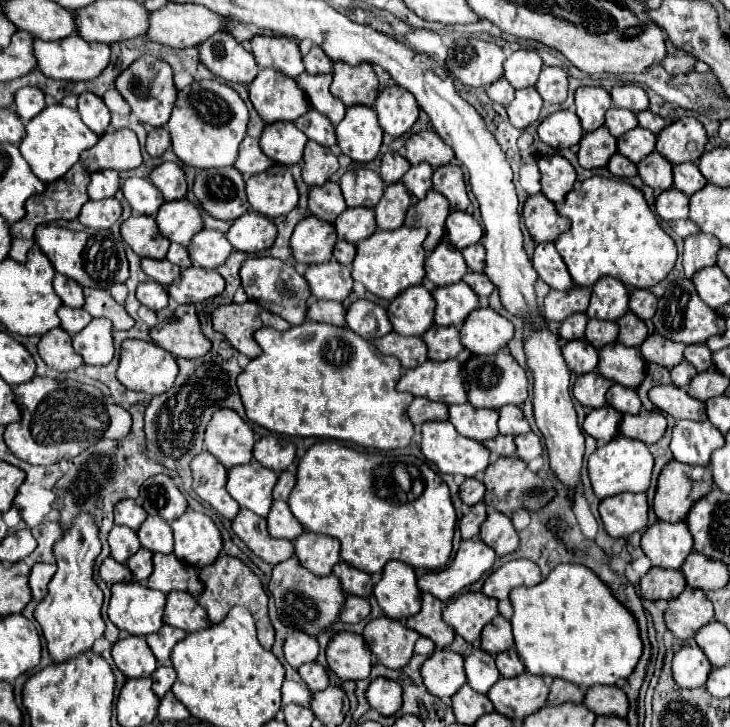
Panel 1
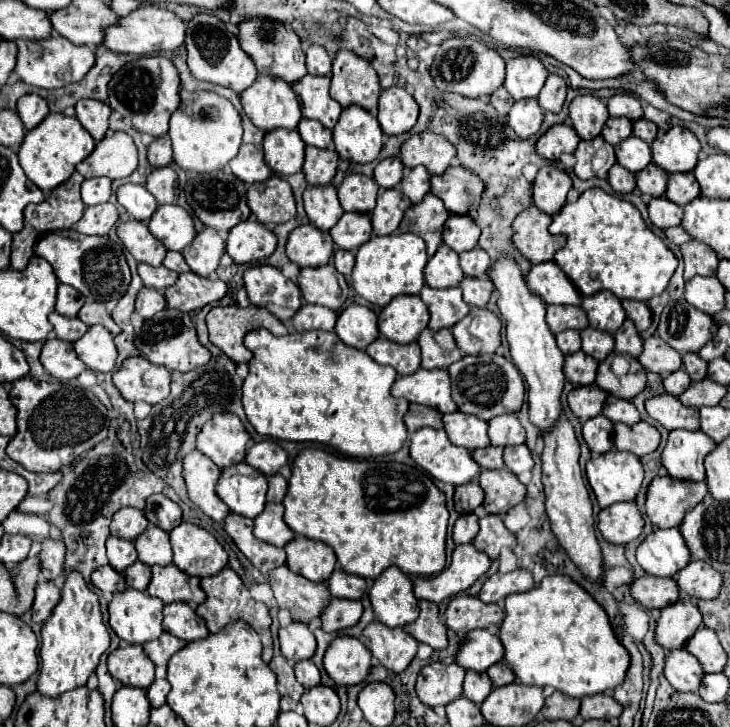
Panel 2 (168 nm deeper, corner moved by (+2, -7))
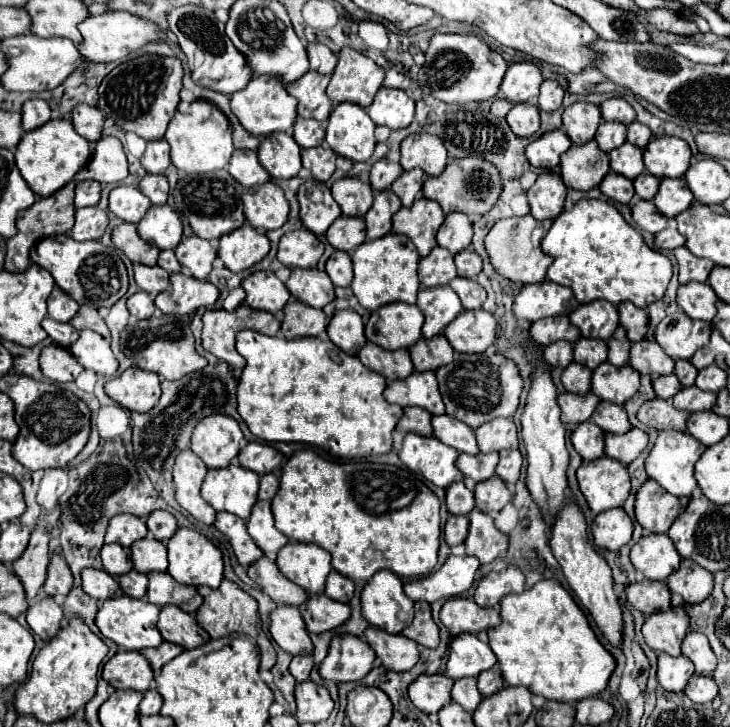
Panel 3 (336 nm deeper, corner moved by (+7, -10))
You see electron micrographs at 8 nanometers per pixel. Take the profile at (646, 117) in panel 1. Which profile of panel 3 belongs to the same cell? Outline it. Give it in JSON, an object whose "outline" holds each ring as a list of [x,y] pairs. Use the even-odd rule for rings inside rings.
{"outline":[[[634,121],[634,123],[628,125],[628,143],[644,149],[648,145],[650,137],[652,137],[652,133],[650,133],[650,129],[646,125],[642,125],[638,121]]]}

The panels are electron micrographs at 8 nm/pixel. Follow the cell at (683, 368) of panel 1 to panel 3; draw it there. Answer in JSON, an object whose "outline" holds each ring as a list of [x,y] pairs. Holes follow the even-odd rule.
{"outline":[[[664,375],[664,377],[656,377],[652,381],[652,389],[654,389],[656,395],[666,395],[662,399],[672,399],[670,395],[678,393],[682,389],[682,385],[680,385],[680,381],[678,381],[676,375]]]}

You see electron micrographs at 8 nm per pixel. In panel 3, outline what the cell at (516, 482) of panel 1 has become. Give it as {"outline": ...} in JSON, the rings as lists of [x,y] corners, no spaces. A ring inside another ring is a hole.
{"outline":[[[498,475],[482,483],[476,483],[474,493],[476,493],[476,507],[484,513],[500,511],[506,503],[512,501],[512,493],[506,489],[502,479],[498,479]]]}

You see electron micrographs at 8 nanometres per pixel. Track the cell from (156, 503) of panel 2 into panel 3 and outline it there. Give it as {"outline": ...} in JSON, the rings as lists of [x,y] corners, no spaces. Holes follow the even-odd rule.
{"outline":[[[154,511],[154,513],[148,517],[146,525],[148,525],[148,531],[150,531],[158,541],[168,541],[168,539],[176,533],[176,529],[178,529],[176,519],[174,519],[168,511]]]}

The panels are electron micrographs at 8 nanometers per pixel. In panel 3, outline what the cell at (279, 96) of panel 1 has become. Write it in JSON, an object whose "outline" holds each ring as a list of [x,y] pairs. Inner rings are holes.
{"outline":[[[272,75],[252,77],[250,83],[242,91],[232,95],[230,109],[238,117],[240,125],[254,137],[270,135],[270,133],[276,133],[276,131],[288,131],[298,117],[294,99],[286,93],[282,83],[278,83],[278,79],[274,79]]]}

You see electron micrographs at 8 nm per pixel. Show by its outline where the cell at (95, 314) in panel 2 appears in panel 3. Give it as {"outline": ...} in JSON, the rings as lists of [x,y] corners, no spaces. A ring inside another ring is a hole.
{"outline":[[[82,305],[80,311],[70,319],[70,323],[72,323],[78,331],[82,331],[82,329],[92,329],[92,331],[100,333],[100,335],[106,337],[106,339],[110,337],[110,331],[108,331],[104,319],[102,319],[102,317],[98,315],[98,311],[96,311],[94,307],[90,307],[90,305]]]}

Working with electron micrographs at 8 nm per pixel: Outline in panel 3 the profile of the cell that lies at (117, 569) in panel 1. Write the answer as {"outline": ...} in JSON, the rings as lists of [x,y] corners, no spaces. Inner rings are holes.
{"outline":[[[84,569],[82,571],[82,589],[98,601],[116,599],[116,597],[124,595],[118,581],[114,577],[110,577],[104,569]]]}

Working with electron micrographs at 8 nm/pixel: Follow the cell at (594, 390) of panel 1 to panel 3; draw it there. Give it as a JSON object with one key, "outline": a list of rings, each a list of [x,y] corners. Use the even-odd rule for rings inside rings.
{"outline":[[[594,393],[586,395],[558,395],[558,405],[562,409],[562,423],[584,423],[594,413],[600,399]]]}

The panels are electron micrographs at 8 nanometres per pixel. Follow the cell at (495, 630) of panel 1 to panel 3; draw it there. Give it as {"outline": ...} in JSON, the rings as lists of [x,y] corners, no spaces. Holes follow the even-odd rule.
{"outline":[[[462,633],[452,639],[439,673],[456,681],[462,677],[476,677],[494,665],[494,651],[490,651],[474,633]]]}

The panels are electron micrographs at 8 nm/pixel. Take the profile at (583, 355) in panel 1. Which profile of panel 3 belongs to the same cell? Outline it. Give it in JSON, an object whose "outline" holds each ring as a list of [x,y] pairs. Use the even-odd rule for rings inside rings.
{"outline":[[[570,363],[562,373],[562,385],[568,393],[586,395],[592,387],[592,371],[578,363]]]}

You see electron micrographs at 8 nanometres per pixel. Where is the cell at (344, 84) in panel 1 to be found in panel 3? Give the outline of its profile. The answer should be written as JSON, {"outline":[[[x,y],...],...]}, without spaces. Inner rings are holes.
{"outline":[[[344,47],[328,85],[328,97],[338,105],[344,101],[368,107],[382,87],[384,69],[352,47]]]}

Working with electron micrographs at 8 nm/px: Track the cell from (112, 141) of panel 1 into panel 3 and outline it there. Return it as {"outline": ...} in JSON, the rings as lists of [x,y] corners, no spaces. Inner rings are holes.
{"outline":[[[100,137],[92,159],[88,161],[86,167],[82,167],[76,173],[74,181],[94,179],[100,183],[120,183],[126,177],[128,177],[128,161],[120,139]]]}

